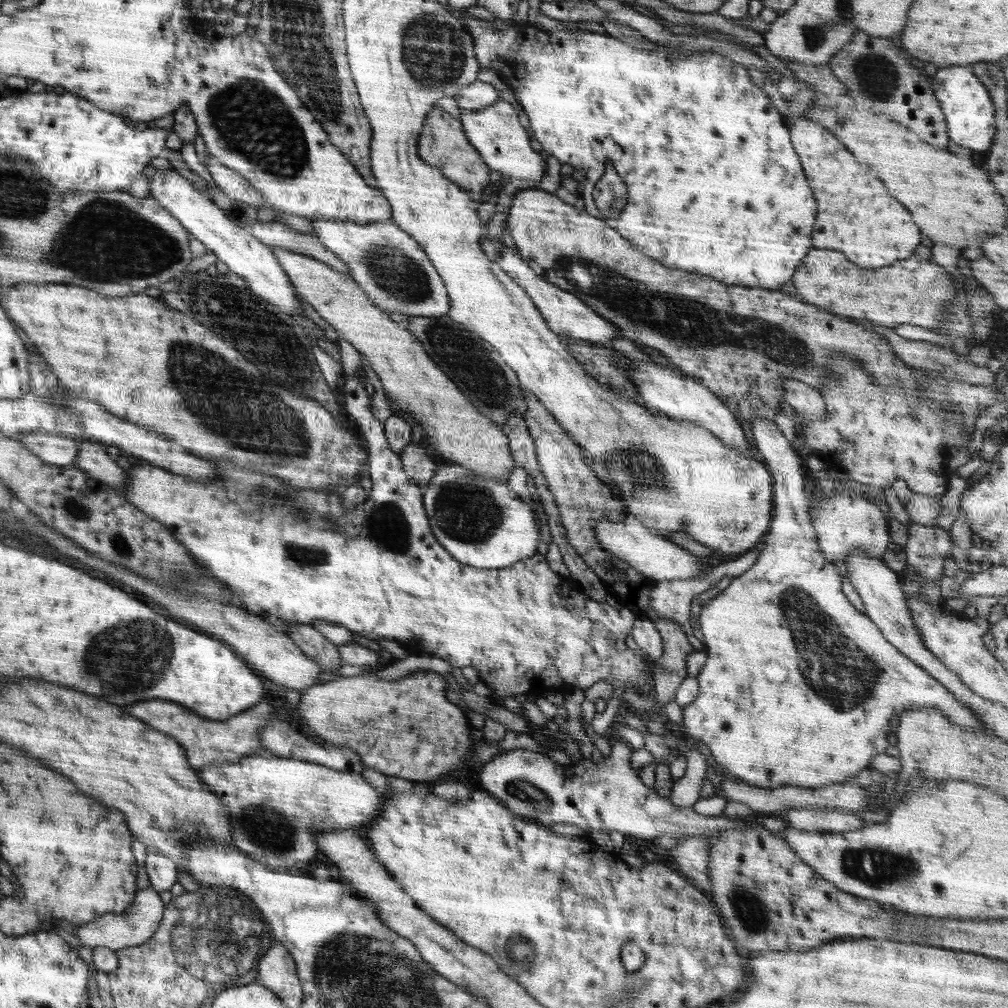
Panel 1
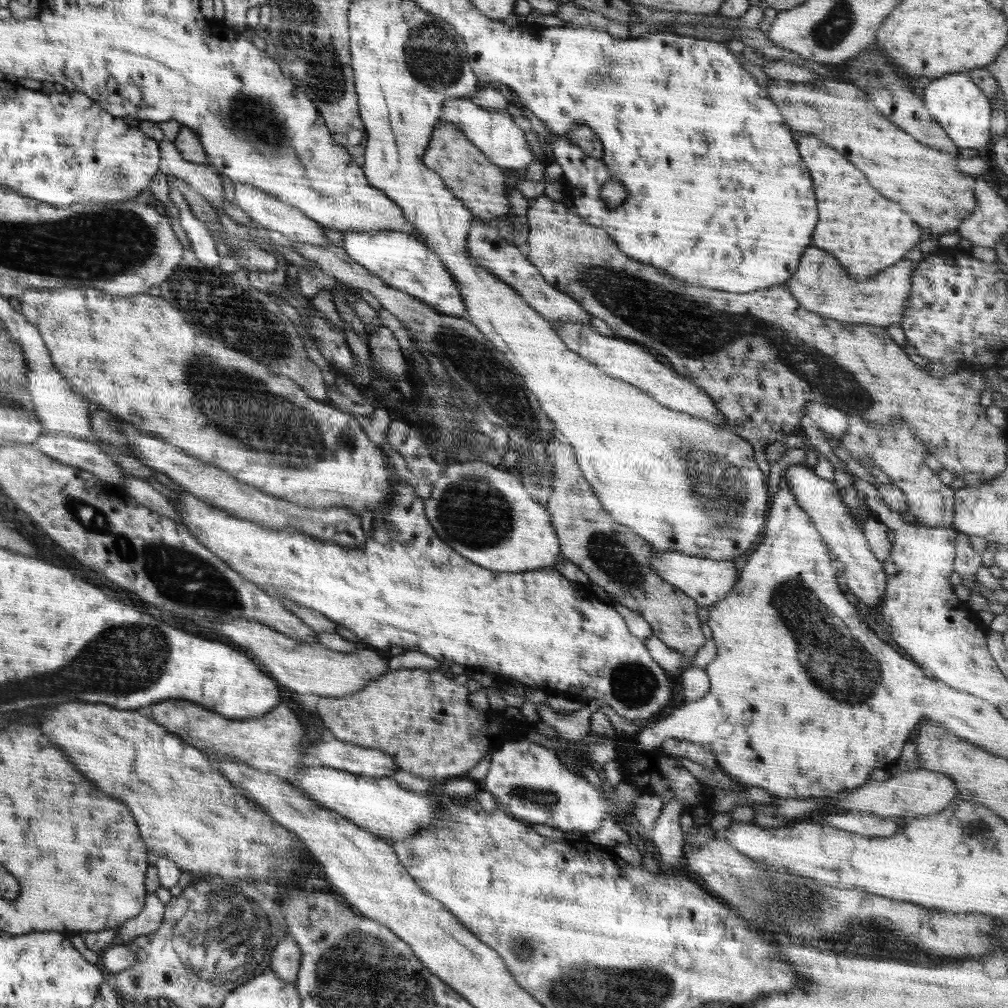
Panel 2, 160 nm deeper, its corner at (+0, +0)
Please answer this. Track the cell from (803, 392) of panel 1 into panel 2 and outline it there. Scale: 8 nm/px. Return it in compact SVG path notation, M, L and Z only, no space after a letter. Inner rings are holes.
M809 402L805 411L824 433L828 432L836 439L847 433L849 420L845 410L838 410L822 402Z

